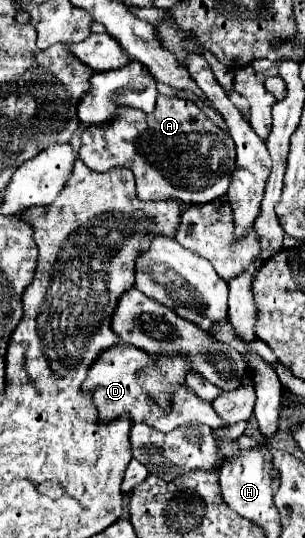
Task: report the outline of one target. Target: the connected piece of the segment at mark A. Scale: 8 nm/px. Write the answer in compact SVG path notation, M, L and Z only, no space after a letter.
M165 95L157 97L157 107L153 113L143 113L137 109L121 109L119 117L111 125L87 127L81 135L79 159L97 173L103 173L113 167L131 169L137 179L137 197L143 201L179 199L187 205L209 203L209 199L225 195L235 167L235 151L231 135L219 129L195 101Z

